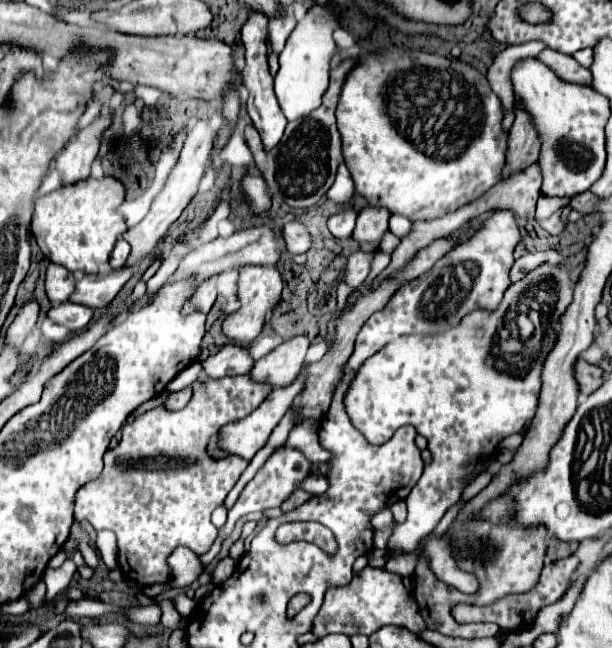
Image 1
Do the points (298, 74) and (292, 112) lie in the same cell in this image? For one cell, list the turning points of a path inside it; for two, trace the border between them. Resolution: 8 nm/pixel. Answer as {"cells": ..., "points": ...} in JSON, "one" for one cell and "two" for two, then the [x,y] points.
{"cells":"one","points":[[294,93]]}

